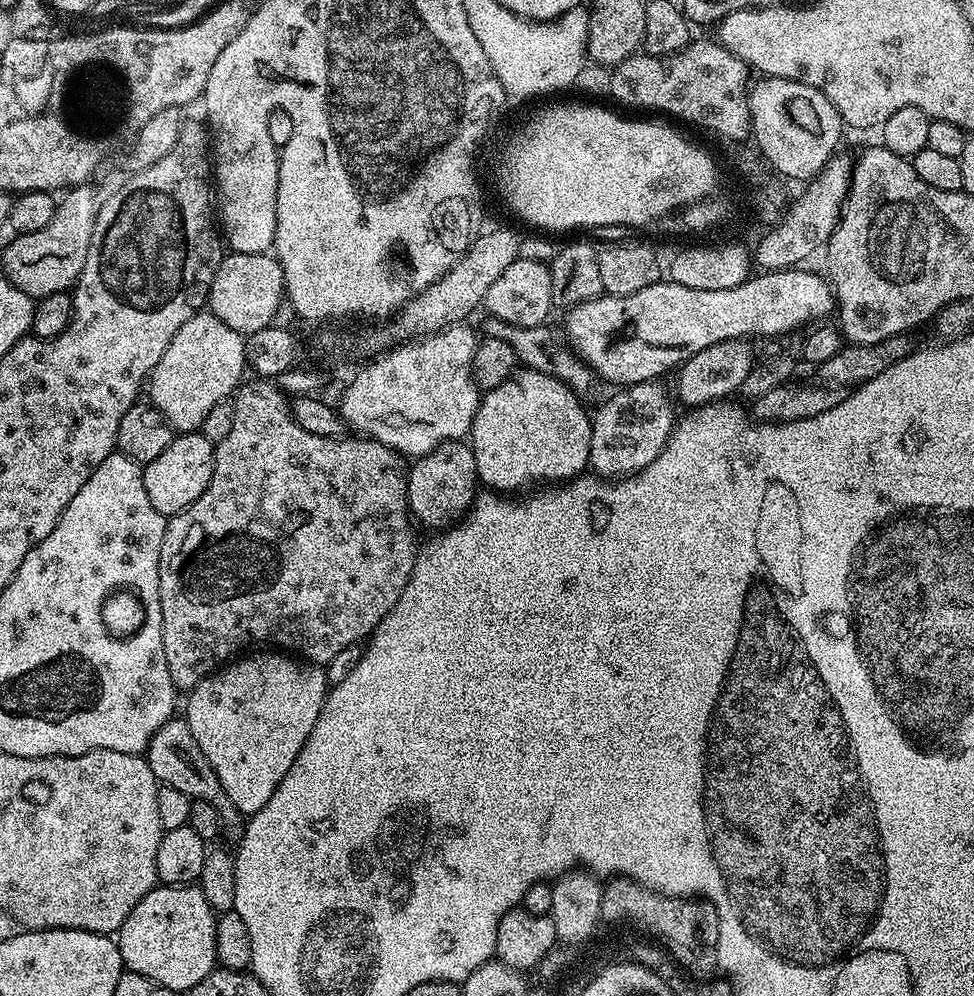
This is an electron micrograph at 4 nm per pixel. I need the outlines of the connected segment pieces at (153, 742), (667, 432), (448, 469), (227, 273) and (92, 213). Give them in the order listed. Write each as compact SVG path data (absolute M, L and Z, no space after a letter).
M187 719L167 720L154 734L154 738L150 738L146 749L146 759L150 770L163 787L182 788L192 800L210 802L210 806L218 810L220 819L225 825L241 823L242 814L232 805L230 798L226 798L226 790L222 790L222 782L218 782L218 774L214 774L210 762L202 754Z
M656 380L620 386L591 417L590 454L588 462L595 475L610 481L634 476L642 471L666 446L674 427L673 401Z
M447 440L430 454L419 457L409 467L408 511L417 525L425 524L428 528L436 528L432 530L443 529L459 521L471 508L477 495L478 477L474 454L471 443L464 440Z
M235 253L225 255L214 274L214 282L208 291L207 307L230 330L250 337L258 330L269 327L280 303L286 300L284 271L275 255L260 253Z
M77 186L67 189L68 200L61 199L56 206L54 218L50 218L50 226L42 226L37 232L19 233L4 248L4 264L2 271L18 290L27 296L39 298L68 292L82 274L82 266L86 266L86 254L90 250L90 238L94 230L94 222L98 211L98 196L88 186Z

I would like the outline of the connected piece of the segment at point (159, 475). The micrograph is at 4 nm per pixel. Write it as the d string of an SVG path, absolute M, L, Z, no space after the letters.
M197 430L173 435L170 446L154 458L154 462L143 465L146 494L150 494L150 502L154 510L158 510L166 518L171 518L184 508L189 508L206 490L214 470L216 449L213 441L207 440L203 432Z

